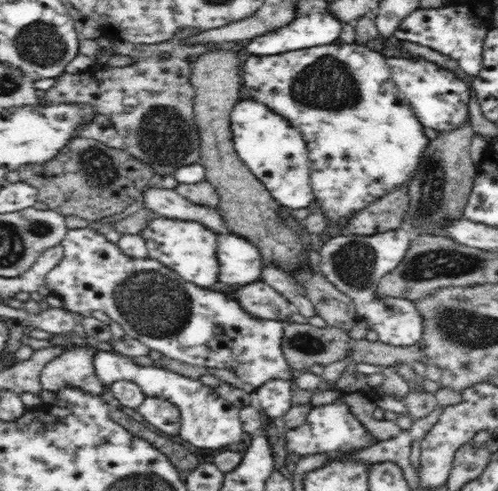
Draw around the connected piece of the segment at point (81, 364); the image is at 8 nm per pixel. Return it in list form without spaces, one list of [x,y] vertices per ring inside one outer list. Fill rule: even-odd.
[[[74,344],[72,348],[64,350],[42,368],[42,389],[58,394],[64,388],[77,388],[85,394],[101,396],[109,386],[104,385],[95,373],[93,356],[96,351],[97,348],[87,344]]]

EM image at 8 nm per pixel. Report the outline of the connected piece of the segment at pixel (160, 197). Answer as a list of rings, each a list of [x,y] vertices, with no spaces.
[[[146,187],[140,198],[145,208],[160,217],[200,221],[214,231],[225,226],[224,219],[216,208],[194,204],[174,189]]]

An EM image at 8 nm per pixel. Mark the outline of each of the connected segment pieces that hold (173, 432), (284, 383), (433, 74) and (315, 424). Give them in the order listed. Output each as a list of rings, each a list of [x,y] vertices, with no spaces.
[[[146,397],[144,402],[139,404],[134,414],[142,420],[147,420],[158,430],[166,432],[171,436],[178,436],[180,432],[180,410],[176,410],[176,406],[164,398]]]
[[[272,379],[260,386],[256,393],[256,404],[271,420],[282,416],[292,406],[292,380]]]
[[[387,54],[387,64],[391,68],[392,82],[406,95],[406,101],[422,127],[432,128],[437,132],[450,132],[469,121],[472,89],[457,74],[420,56],[412,55],[412,58],[406,59]]]
[[[341,397],[332,404],[313,407],[304,424],[287,431],[285,438],[287,454],[300,457],[324,454],[324,452],[357,451],[375,442],[374,437],[360,423]]]

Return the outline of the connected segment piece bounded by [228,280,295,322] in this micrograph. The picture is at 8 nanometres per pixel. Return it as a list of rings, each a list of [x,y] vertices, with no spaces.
[[[262,280],[242,285],[239,289],[228,294],[249,314],[266,320],[282,320],[282,322],[291,322],[289,317],[294,313],[295,309],[292,303],[285,299],[276,289],[266,284]]]

